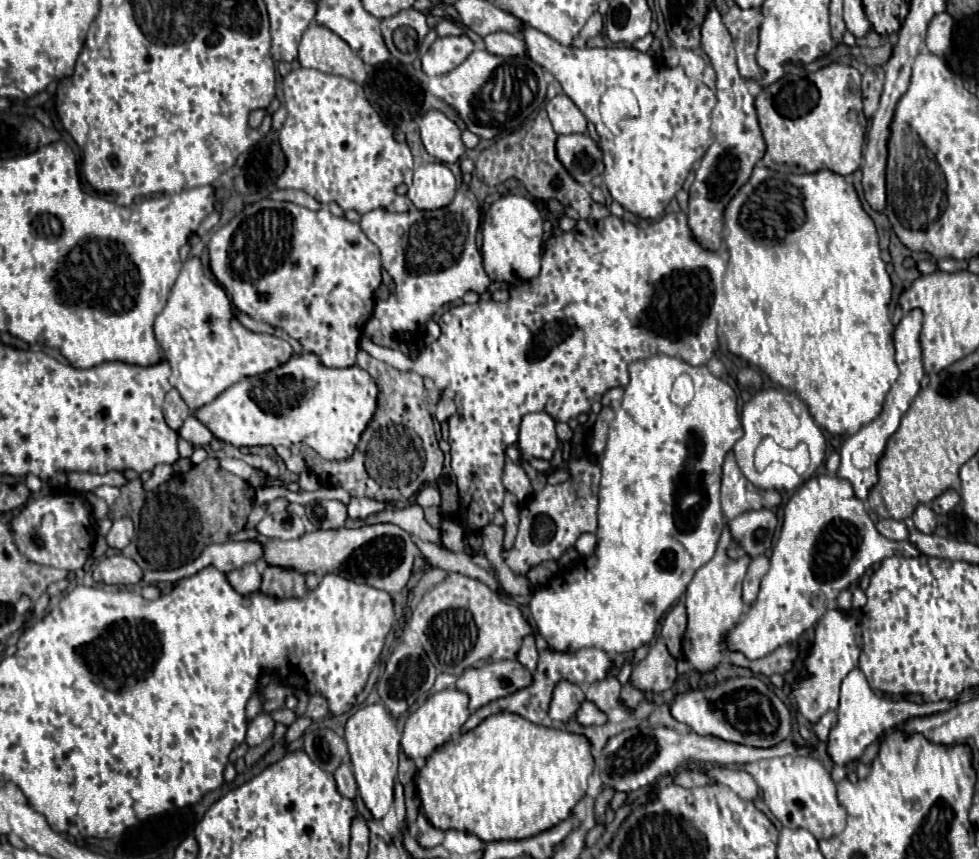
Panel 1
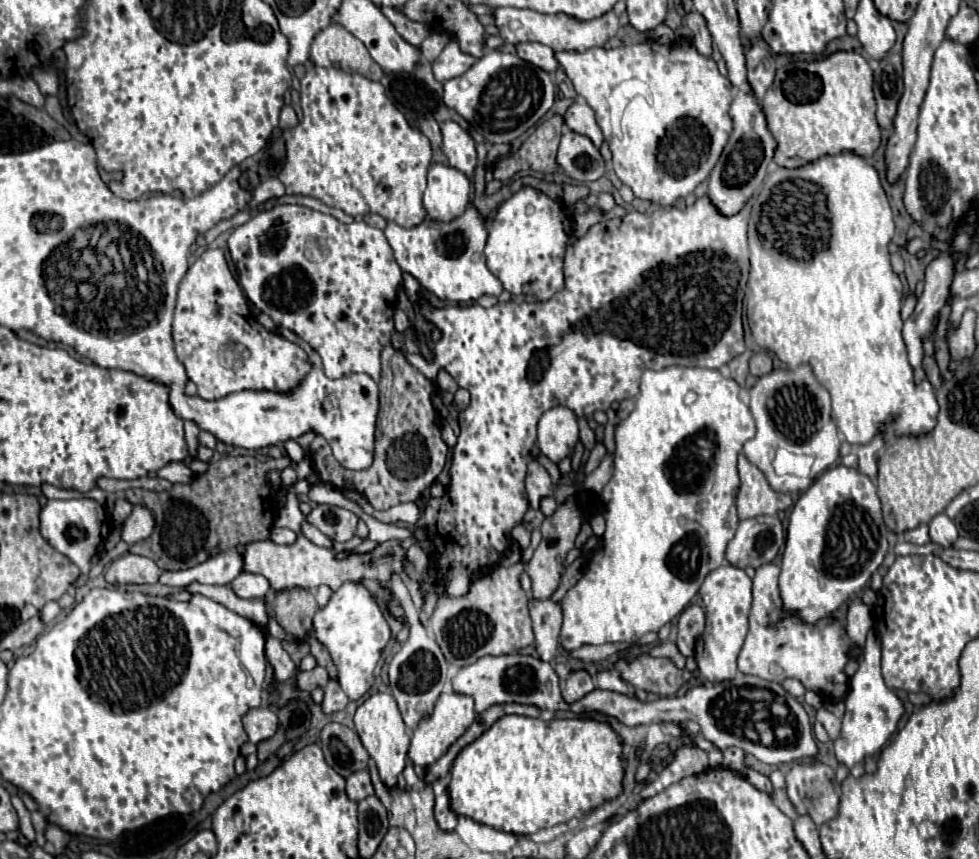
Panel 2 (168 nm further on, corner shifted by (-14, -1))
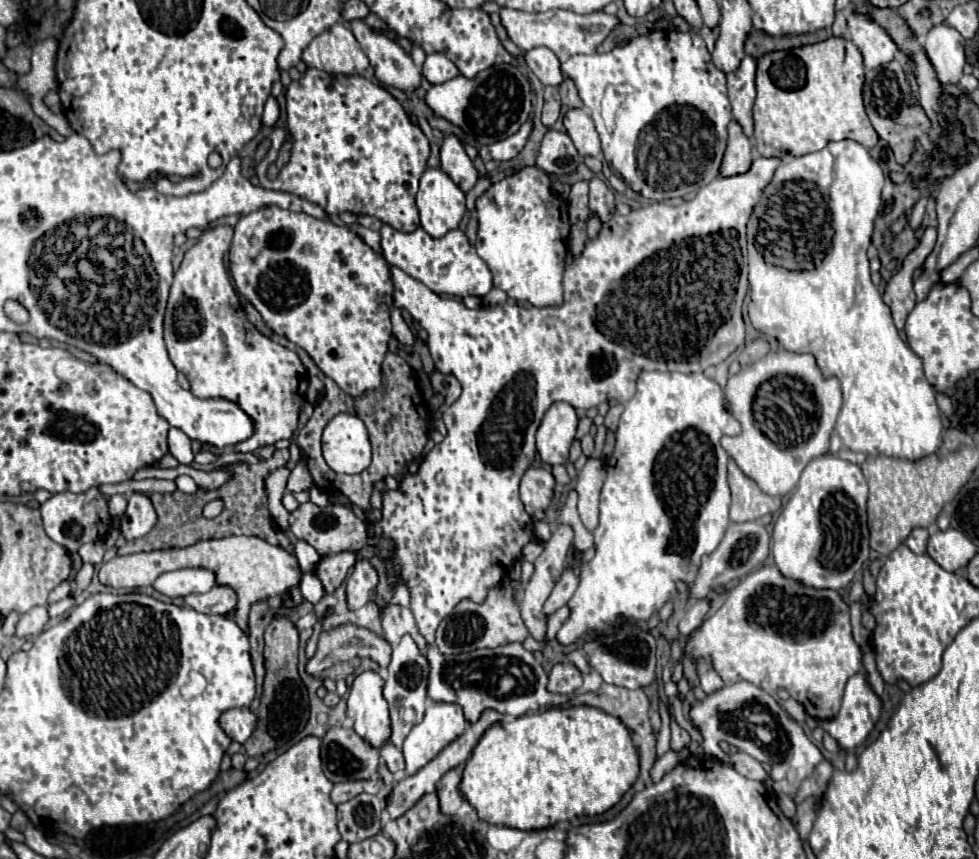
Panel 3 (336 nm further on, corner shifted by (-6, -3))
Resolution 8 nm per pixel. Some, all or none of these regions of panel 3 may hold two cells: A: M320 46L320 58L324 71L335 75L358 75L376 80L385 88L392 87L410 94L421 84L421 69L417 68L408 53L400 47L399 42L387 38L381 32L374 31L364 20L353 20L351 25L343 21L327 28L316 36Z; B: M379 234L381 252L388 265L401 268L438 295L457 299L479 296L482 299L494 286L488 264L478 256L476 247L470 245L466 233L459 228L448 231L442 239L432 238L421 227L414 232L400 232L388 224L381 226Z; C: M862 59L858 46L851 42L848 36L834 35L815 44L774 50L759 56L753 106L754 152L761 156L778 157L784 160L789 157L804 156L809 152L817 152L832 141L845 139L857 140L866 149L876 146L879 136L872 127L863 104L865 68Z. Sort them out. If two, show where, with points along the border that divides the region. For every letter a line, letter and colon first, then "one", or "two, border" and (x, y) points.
A: two, border (350, 26), (353, 36), (368, 58), (374, 72), (374, 79)
B: one
C: one

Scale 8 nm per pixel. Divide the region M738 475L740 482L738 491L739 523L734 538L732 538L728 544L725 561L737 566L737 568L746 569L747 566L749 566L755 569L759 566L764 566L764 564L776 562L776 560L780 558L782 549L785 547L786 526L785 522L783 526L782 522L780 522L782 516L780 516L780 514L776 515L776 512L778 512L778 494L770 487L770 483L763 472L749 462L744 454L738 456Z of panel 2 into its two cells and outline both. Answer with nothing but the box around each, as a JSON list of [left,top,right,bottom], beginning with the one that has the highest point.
[[738,454,778,519],[726,515,786,569]]

